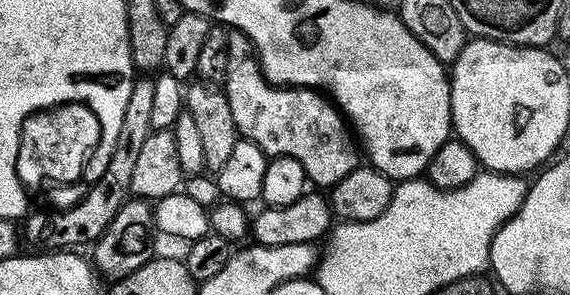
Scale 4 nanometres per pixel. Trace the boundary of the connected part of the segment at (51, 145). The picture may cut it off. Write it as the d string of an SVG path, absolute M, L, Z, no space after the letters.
M63 98L63 102L43 106L44 189L63 198L67 186L74 182L83 188L93 185L95 181L87 178L87 166L91 166L91 158L95 158L99 146L103 146L103 122L99 122L99 114L95 114L95 106L91 106L87 98Z

